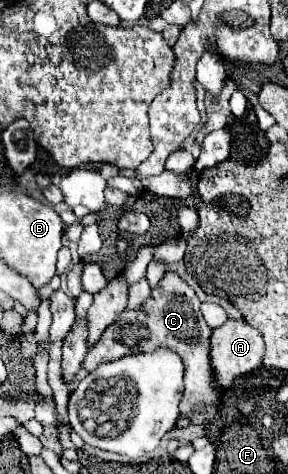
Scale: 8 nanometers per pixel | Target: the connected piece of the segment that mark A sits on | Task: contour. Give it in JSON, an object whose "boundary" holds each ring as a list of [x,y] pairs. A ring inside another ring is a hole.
{"boundary":[[[228,320],[220,328],[212,332],[210,338],[210,358],[214,362],[214,372],[218,378],[218,386],[222,390],[232,388],[232,380],[242,372],[252,372],[262,366],[264,358],[264,338],[262,334],[250,326],[246,320]]]}

